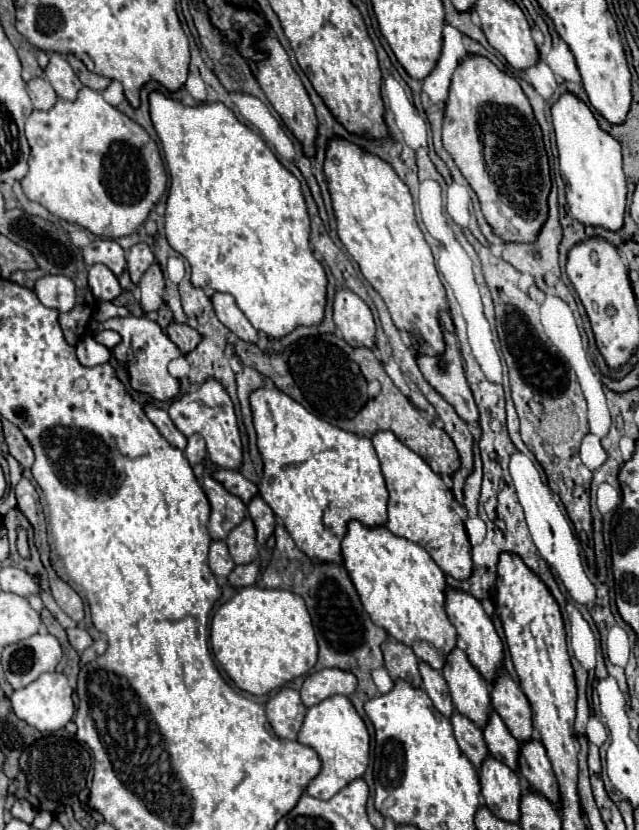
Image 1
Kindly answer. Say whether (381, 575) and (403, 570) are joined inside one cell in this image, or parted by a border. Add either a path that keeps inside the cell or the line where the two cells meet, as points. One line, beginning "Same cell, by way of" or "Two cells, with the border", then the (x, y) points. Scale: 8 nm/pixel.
Same cell, by way of (392, 573)

